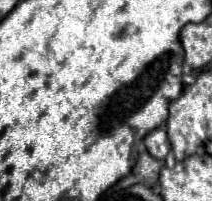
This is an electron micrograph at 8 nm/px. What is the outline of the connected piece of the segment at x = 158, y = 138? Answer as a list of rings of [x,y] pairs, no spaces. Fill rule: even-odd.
[[[155,128],[153,132],[149,132],[143,140],[147,152],[157,158],[157,160],[165,160],[167,152],[171,150],[171,144],[169,144],[169,138],[167,138],[167,132],[163,128]]]

